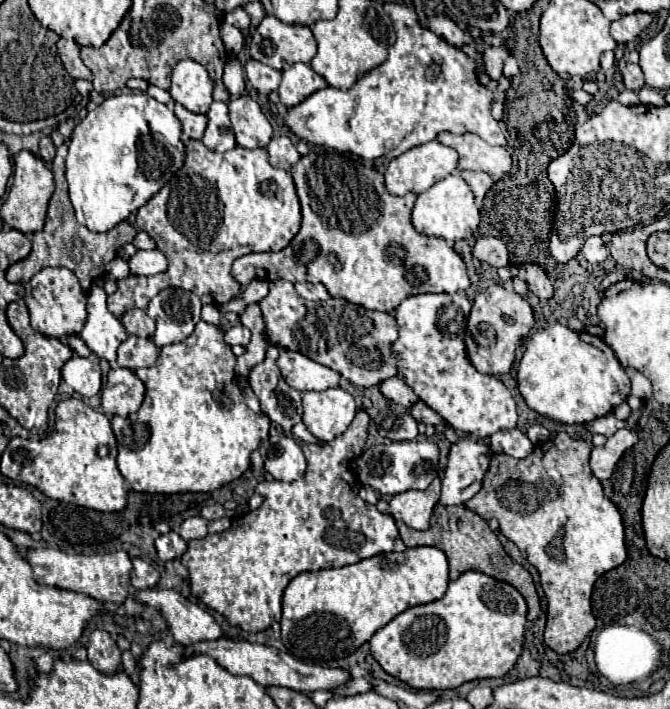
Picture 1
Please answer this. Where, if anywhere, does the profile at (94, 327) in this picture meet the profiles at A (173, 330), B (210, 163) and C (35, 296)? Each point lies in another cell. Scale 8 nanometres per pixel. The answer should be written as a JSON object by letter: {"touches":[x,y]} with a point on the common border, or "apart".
{"A":"apart","B":{"touches":[108,309]},"C":{"touches":[87,313]}}

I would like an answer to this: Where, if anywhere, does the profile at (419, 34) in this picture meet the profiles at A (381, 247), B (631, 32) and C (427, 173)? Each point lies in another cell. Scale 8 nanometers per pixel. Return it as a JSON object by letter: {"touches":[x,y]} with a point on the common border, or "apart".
{"A":{"touches":[338,151]},"B":"apart","C":{"touches":[413,147]}}

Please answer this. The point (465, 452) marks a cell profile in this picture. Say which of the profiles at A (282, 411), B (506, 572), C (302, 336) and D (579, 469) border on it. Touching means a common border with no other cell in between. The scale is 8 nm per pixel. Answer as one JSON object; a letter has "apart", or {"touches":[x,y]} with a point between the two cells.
{"A":"apart","B":{"touches":[456,504]},"C":"apart","D":{"touches":[482,480]}}

